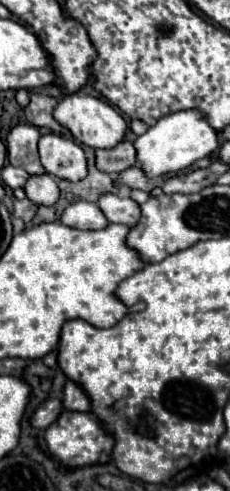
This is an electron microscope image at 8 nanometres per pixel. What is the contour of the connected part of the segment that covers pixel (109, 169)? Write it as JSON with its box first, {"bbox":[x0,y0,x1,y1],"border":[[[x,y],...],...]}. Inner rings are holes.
{"bbox":[96,141,136,175],"border":[[[122,141],[110,149],[96,149],[96,167],[110,175],[118,175],[136,165],[136,149],[130,141]]]}

